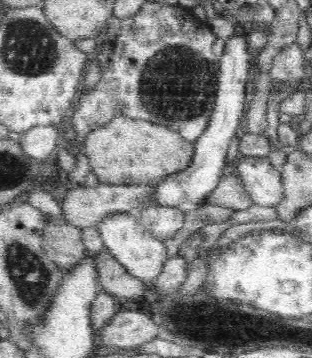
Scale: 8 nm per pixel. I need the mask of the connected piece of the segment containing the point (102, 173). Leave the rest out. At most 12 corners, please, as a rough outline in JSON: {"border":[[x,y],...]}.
{"border":[[116,116],[85,136],[99,182],[159,184],[195,143]]}

